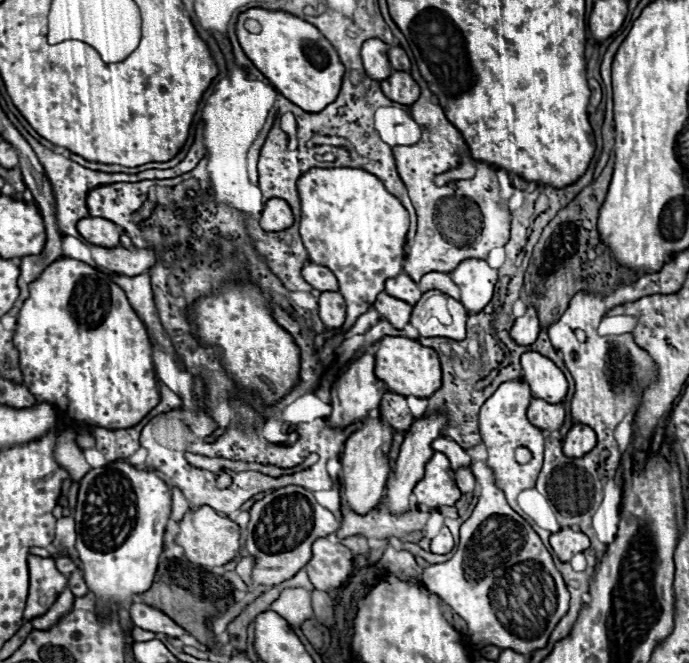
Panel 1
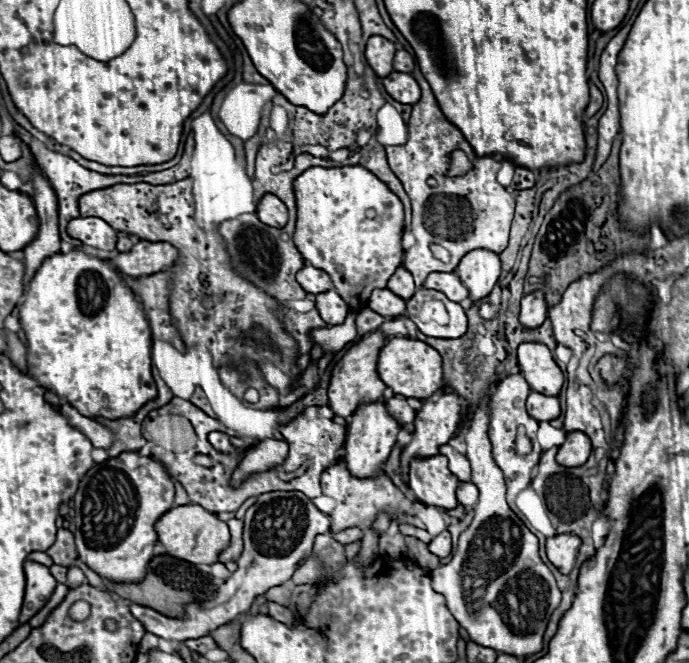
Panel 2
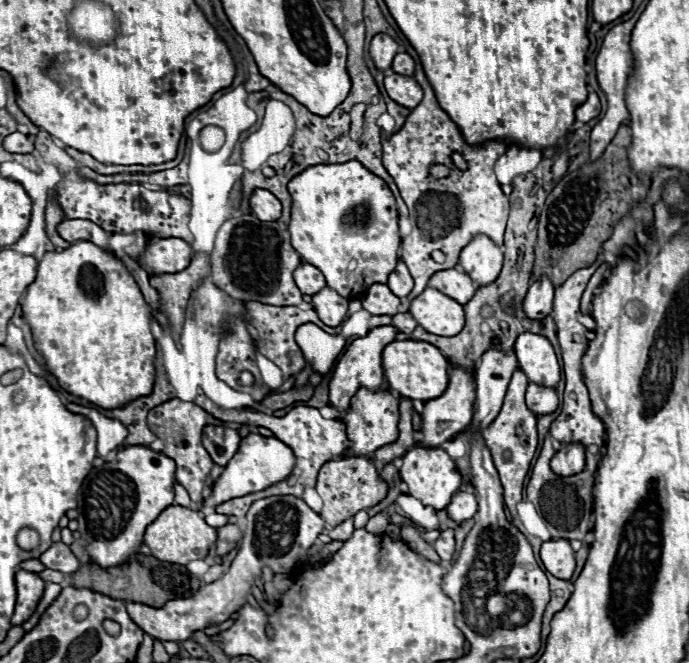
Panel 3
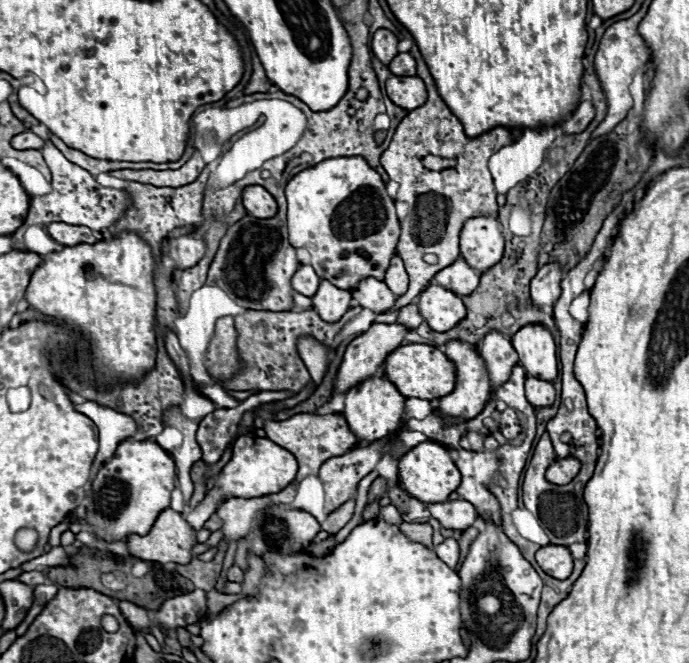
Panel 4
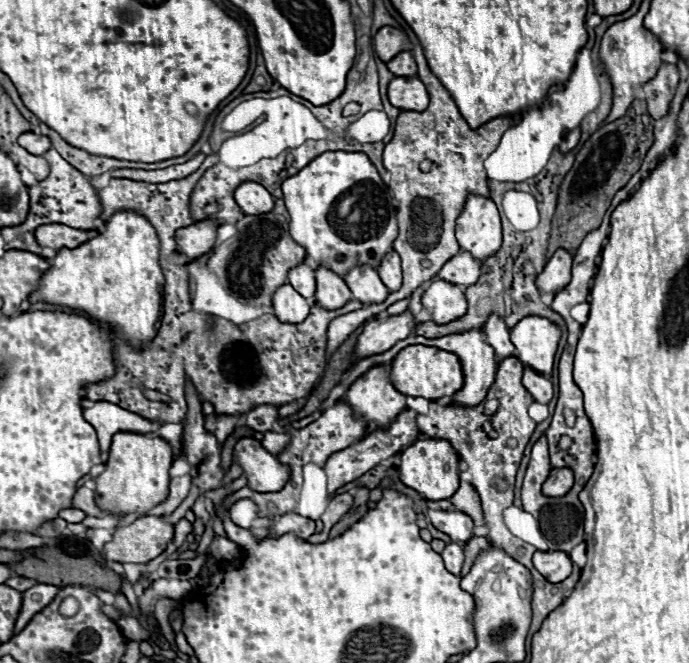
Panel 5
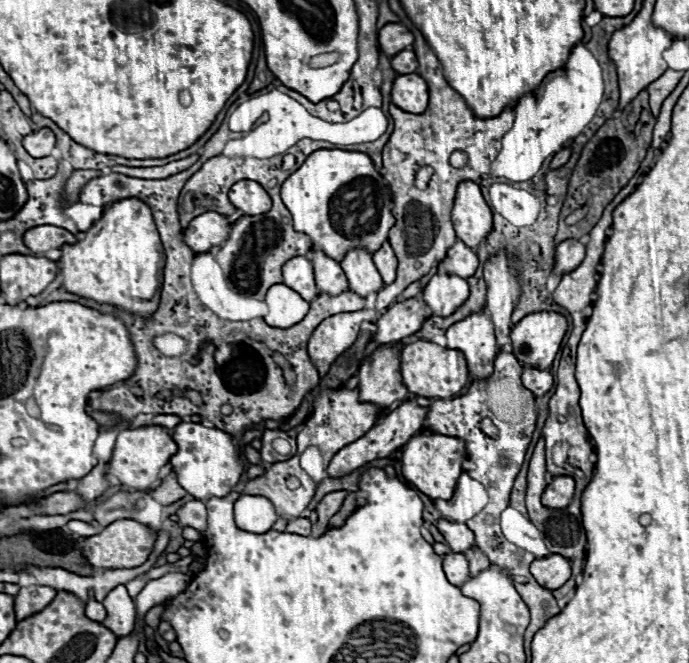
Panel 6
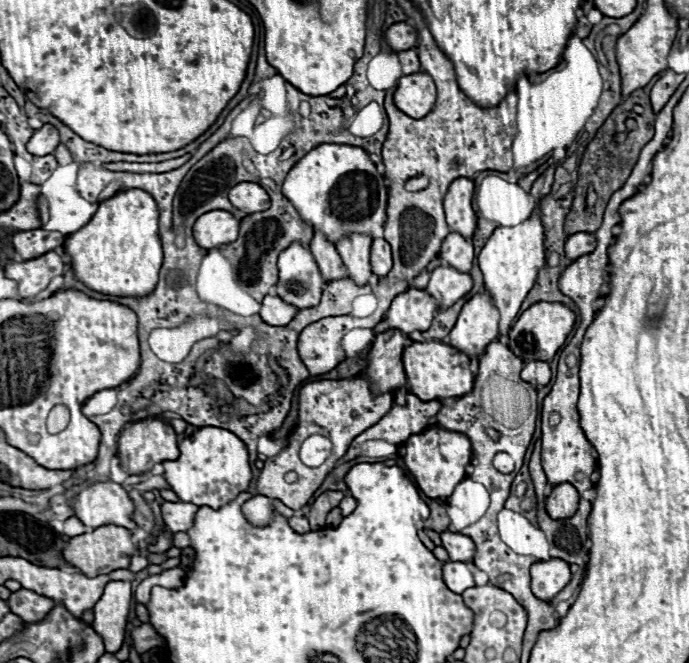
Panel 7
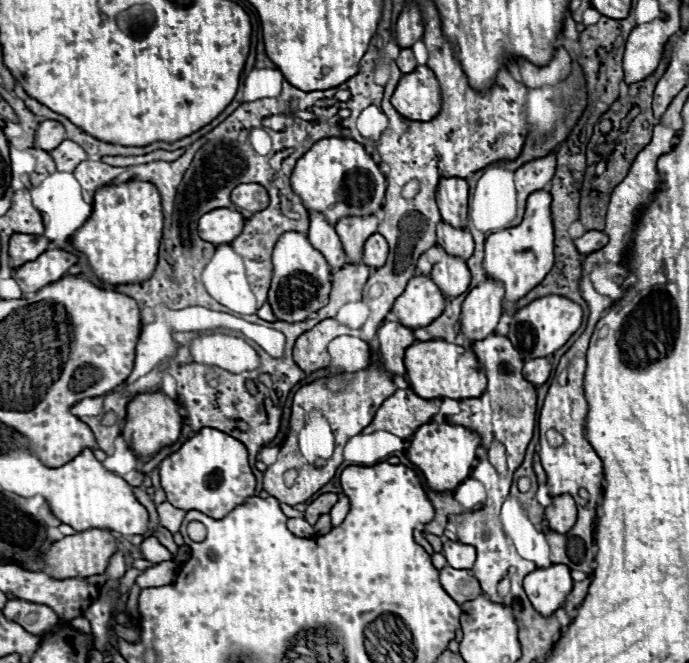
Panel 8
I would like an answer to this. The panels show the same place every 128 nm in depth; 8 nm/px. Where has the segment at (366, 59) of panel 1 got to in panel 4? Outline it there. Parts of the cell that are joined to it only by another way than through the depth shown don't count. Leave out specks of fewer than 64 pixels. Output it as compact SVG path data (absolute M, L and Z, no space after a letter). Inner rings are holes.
M380 28L374 36L372 36L372 52L374 56L382 62L382 64L390 64L390 60L398 54L396 50L398 46L398 38L390 32L390 30L384 30Z

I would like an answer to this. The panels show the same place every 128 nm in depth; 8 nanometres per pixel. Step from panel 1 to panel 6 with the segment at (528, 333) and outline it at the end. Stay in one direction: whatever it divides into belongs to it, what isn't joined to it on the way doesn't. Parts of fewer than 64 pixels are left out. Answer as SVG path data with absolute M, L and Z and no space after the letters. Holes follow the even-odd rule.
M564 240L556 248L556 264L554 264L552 272L564 276L564 274L572 272L582 262L582 258L584 258L584 242Z

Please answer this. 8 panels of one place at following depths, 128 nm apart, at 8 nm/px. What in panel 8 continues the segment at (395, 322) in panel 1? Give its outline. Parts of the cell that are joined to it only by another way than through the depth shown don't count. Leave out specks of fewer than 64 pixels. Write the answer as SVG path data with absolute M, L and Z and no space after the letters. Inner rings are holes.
M366 216L366 218L342 218L336 224L336 232L342 240L344 252L348 256L350 264L362 264L362 250L364 240L372 236L378 230L378 218Z

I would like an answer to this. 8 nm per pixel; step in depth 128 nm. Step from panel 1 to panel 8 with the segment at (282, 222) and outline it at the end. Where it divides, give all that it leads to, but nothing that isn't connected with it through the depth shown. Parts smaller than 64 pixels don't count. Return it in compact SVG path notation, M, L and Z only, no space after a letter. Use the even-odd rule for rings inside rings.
M240 184L232 190L232 204L250 212L260 212L268 206L268 192L260 184Z

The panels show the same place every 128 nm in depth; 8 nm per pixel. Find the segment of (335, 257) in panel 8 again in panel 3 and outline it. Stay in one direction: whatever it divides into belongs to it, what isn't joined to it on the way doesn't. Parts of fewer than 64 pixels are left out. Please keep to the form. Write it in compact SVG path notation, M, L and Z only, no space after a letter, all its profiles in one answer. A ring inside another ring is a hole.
M322 288L312 296L312 306L326 326L340 326L348 312L348 298L342 298L330 288Z

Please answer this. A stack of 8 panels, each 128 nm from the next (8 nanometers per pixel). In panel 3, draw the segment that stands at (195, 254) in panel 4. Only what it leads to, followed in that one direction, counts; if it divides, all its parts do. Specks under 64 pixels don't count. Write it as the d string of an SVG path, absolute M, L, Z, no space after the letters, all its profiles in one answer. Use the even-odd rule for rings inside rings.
M164 238L164 240L152 240L144 252L138 258L138 264L142 270L146 270L150 276L158 274L172 274L184 270L194 252L192 246L180 238Z

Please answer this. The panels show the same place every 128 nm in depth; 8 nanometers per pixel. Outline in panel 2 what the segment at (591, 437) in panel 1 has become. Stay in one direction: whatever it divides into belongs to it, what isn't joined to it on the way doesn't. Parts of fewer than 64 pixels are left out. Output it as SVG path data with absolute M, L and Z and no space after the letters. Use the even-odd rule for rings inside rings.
M570 432L556 454L556 462L562 466L580 466L584 464L584 460L588 460L590 452L592 452L590 438L584 432Z

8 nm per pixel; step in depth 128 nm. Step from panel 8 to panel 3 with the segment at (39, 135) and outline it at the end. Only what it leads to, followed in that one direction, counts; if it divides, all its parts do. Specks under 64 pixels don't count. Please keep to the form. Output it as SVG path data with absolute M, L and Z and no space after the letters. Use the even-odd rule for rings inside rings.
M14 132L4 138L4 148L12 154L30 154L34 150L34 144L28 140L28 136Z

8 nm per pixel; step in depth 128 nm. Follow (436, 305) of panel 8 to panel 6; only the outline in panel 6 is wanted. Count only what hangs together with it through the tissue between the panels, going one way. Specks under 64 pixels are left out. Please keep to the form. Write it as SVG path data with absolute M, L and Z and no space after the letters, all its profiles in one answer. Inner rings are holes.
M410 298L406 302L398 302L388 308L388 312L376 322L374 332L374 344L394 344L402 338L418 332L422 328L422 322L426 320L422 302L418 298Z

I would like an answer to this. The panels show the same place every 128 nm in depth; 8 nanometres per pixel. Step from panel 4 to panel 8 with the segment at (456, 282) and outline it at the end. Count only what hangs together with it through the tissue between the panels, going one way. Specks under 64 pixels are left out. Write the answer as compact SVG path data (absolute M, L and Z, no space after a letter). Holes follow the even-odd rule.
M444 222L438 224L438 246L450 256L460 256L460 260L468 260L474 252L474 240L470 232L466 228L452 228Z

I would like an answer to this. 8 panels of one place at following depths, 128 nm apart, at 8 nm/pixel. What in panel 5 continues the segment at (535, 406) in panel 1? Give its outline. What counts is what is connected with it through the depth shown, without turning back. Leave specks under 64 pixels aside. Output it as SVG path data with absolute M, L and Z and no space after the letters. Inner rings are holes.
M528 366L524 368L522 384L524 384L526 390L532 394L532 398L534 398L536 402L540 402L540 404L548 404L548 402L552 400L552 396L554 396L552 382L550 382L546 376L534 372L534 370L528 368Z

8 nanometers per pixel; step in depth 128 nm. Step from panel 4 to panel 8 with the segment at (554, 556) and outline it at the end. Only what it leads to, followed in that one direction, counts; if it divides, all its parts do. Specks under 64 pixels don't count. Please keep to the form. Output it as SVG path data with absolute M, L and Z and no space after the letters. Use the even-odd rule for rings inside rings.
M552 564L550 568L536 568L534 572L530 572L524 578L524 590L532 602L532 606L542 614L542 616L550 616L554 614L558 608L564 606L564 600L568 596L568 592L572 590L574 580L570 578L570 568L564 564Z

